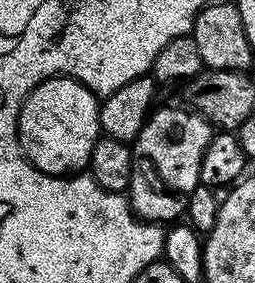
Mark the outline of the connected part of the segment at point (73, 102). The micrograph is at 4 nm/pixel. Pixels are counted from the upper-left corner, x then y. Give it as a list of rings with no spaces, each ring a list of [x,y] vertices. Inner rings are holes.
[[[72,77],[43,81],[20,105],[16,134],[24,158],[38,171],[51,177],[79,174],[88,164],[94,143],[102,136],[97,94]]]

